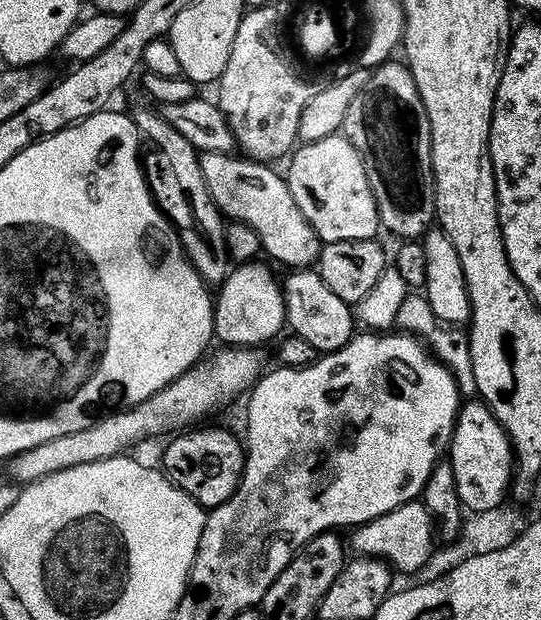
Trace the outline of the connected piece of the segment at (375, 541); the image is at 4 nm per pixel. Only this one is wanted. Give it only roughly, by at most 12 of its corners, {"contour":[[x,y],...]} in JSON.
{"contour":[[424,501],[403,503],[352,533],[354,554],[413,573],[433,553]]}

